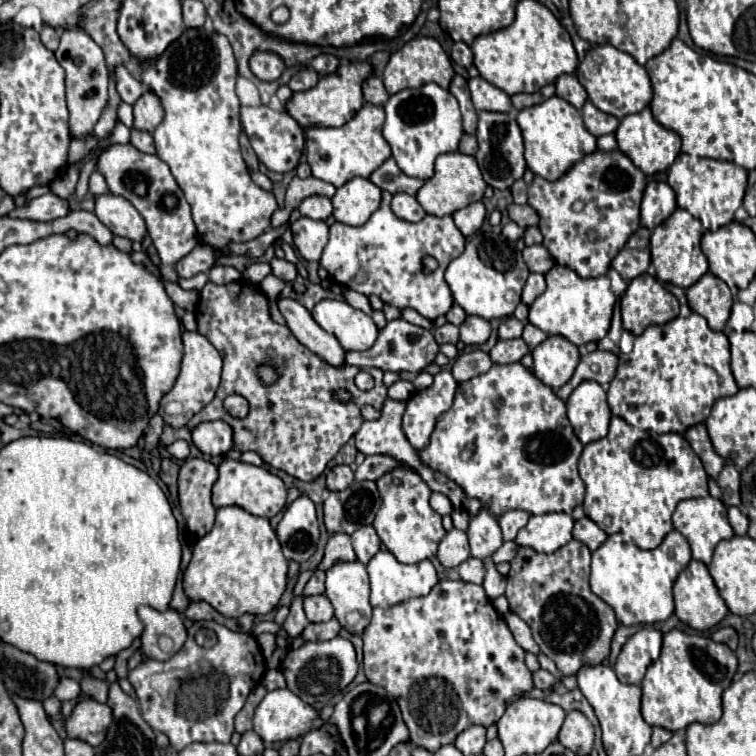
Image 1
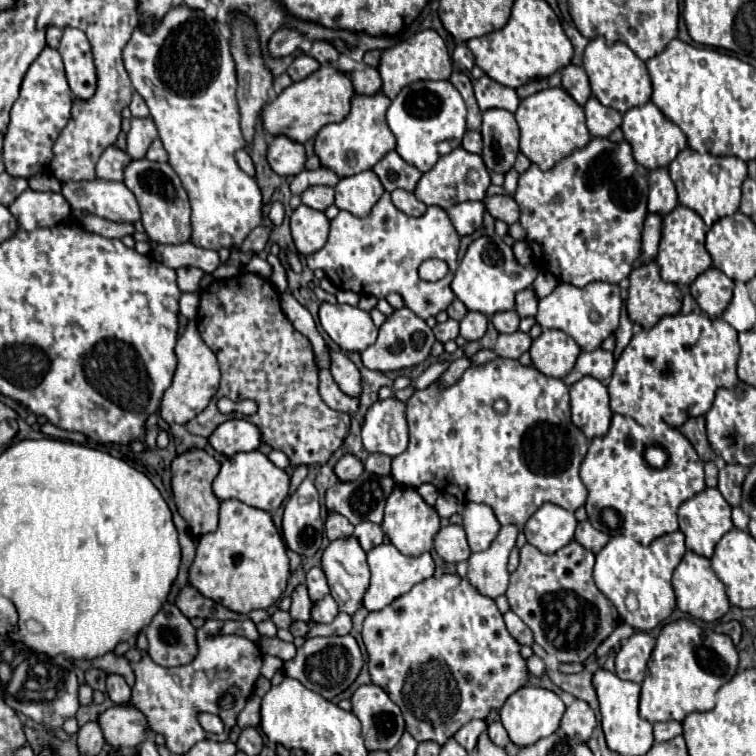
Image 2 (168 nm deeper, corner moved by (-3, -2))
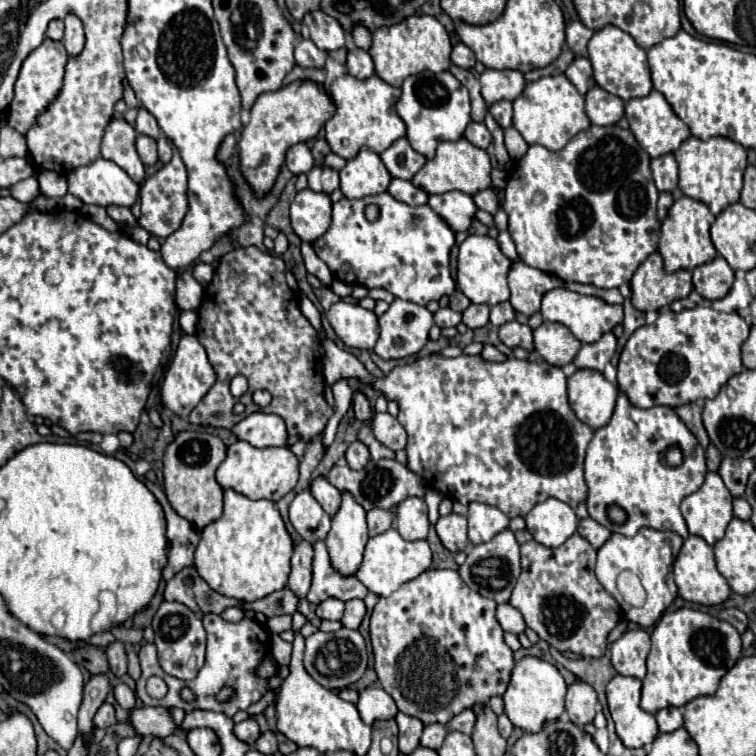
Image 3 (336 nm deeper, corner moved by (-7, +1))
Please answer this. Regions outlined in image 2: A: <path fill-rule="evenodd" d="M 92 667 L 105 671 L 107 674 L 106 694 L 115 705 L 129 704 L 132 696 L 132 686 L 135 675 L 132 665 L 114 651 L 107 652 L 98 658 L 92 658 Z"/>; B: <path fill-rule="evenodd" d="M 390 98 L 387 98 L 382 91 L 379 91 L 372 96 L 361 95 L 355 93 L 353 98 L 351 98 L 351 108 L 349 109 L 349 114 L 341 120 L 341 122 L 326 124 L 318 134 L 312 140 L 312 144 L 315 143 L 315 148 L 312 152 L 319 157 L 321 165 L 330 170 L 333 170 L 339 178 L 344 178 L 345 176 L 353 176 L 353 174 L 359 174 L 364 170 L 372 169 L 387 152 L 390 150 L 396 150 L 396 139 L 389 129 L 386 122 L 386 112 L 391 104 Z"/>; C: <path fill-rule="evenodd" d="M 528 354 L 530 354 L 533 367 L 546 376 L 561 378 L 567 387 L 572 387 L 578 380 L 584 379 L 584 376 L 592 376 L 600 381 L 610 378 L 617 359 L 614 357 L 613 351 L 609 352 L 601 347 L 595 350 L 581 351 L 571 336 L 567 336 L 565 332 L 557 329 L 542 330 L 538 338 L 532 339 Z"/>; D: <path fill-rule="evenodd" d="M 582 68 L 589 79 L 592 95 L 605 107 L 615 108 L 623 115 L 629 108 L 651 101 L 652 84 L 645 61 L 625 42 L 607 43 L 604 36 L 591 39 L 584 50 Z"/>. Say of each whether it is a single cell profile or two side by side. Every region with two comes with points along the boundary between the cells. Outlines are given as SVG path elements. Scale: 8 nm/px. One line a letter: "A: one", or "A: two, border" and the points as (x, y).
A: two, border (107, 675), (111, 672), (118, 673), (131, 687)
B: one
C: two, border (582, 351), (570, 370), (561, 378)
D: one

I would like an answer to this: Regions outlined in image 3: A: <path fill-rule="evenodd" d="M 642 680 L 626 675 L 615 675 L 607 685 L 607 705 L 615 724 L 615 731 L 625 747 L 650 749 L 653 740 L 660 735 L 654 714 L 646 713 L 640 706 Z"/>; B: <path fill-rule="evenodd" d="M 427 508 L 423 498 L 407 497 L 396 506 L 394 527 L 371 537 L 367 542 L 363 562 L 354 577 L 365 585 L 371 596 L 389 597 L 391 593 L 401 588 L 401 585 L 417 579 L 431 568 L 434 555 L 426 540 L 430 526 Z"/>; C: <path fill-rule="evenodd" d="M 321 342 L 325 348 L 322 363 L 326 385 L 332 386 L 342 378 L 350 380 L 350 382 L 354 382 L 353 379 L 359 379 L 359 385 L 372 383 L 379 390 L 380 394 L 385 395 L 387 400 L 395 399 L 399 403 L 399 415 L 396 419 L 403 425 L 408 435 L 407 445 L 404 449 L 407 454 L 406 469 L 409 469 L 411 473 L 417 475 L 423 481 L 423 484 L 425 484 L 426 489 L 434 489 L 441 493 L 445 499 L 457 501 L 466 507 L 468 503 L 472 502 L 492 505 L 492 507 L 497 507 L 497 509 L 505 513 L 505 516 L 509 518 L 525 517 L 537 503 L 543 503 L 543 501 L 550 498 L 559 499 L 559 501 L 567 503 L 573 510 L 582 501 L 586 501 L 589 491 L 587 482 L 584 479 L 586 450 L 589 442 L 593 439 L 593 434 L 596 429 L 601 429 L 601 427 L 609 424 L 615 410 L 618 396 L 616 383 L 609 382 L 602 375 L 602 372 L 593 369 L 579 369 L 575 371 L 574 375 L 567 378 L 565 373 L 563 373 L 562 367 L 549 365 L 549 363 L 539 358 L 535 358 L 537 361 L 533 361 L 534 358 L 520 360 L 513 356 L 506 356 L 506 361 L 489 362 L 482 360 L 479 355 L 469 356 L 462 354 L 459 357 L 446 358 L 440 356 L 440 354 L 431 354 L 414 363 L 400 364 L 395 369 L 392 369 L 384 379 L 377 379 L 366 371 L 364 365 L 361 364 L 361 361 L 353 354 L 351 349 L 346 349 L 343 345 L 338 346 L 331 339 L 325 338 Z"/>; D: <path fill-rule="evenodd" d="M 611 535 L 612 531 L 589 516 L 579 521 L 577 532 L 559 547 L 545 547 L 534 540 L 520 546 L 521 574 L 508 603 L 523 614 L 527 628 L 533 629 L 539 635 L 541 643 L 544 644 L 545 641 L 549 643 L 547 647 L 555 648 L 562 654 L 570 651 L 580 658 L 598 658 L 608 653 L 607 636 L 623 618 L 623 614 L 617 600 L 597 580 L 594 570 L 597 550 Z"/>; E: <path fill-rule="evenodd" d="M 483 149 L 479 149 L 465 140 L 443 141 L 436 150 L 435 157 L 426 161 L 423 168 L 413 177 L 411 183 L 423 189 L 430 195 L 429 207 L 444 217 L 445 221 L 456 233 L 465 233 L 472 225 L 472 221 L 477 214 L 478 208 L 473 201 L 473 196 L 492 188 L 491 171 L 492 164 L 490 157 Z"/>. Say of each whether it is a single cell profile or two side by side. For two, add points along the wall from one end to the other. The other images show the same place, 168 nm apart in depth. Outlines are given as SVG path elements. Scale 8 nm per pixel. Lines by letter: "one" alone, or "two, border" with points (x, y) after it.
A: one
B: two, border (394, 526), (406, 540), (425, 539)
C: two, border (568, 378), (566, 380), (566, 391), (570, 408), (579, 419), (594, 431)
D: two, border (575, 532), (578, 532), (596, 550)
E: two, border (430, 195), (460, 190), (472, 196)

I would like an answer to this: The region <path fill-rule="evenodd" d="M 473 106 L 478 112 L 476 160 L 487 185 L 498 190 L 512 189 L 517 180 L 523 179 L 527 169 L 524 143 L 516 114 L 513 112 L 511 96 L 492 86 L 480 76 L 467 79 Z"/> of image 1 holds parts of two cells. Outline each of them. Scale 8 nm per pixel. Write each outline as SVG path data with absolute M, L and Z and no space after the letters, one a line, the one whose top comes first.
M480 76L467 79L473 106L477 112L513 112L511 96Z
M478 112L475 135L478 146L475 157L487 185L498 190L512 189L514 182L523 179L527 169L523 137L516 114L514 112Z

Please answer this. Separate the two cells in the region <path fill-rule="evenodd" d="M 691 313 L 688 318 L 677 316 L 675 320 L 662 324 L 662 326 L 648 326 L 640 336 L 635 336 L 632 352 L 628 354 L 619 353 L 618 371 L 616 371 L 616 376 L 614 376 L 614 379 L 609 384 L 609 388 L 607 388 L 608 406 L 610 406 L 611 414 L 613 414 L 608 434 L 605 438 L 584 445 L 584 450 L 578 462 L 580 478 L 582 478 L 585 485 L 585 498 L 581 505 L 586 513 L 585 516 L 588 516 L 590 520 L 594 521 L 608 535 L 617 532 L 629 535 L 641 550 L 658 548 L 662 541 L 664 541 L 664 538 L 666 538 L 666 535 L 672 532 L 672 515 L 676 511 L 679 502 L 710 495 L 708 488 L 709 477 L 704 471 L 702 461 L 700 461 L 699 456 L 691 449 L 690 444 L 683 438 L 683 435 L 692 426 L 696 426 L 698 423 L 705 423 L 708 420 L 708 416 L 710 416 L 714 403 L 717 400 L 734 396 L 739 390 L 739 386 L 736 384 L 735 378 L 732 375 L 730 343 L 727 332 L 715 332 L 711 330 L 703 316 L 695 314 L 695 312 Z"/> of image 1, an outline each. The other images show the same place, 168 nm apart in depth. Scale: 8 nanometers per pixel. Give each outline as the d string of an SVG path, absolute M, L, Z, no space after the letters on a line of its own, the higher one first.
M691 313L688 318L677 316L662 326L648 326L640 336L635 336L632 352L619 353L618 371L607 388L608 406L613 416L652 434L684 435L692 426L708 420L717 400L738 393L739 386L732 375L727 332L711 330L703 316Z
M613 416L611 419L605 438L584 445L578 470L585 485L585 498L581 505L586 513L585 516L588 516L608 535L617 532L629 535L641 550L658 548L666 535L672 532L672 515L679 502L710 495L709 477L704 471L702 461L683 435L673 433L657 435L641 431L618 416Z

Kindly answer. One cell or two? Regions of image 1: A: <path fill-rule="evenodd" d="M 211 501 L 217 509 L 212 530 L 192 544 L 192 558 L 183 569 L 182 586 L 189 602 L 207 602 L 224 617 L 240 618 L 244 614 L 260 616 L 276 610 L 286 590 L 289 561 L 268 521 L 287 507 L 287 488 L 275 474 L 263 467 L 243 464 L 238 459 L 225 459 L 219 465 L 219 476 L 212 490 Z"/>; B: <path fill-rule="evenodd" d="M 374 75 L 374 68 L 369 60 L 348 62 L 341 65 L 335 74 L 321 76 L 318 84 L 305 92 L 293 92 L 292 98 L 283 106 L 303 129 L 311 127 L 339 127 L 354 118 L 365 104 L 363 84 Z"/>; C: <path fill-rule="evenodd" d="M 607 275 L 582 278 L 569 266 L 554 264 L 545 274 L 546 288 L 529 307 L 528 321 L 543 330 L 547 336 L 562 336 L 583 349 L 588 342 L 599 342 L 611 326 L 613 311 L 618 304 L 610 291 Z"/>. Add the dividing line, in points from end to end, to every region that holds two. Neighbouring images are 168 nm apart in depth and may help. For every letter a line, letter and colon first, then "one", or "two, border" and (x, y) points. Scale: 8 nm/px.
A: two, border (217, 509), (223, 505), (237, 505), (251, 513), (269, 518)
B: one
C: one

